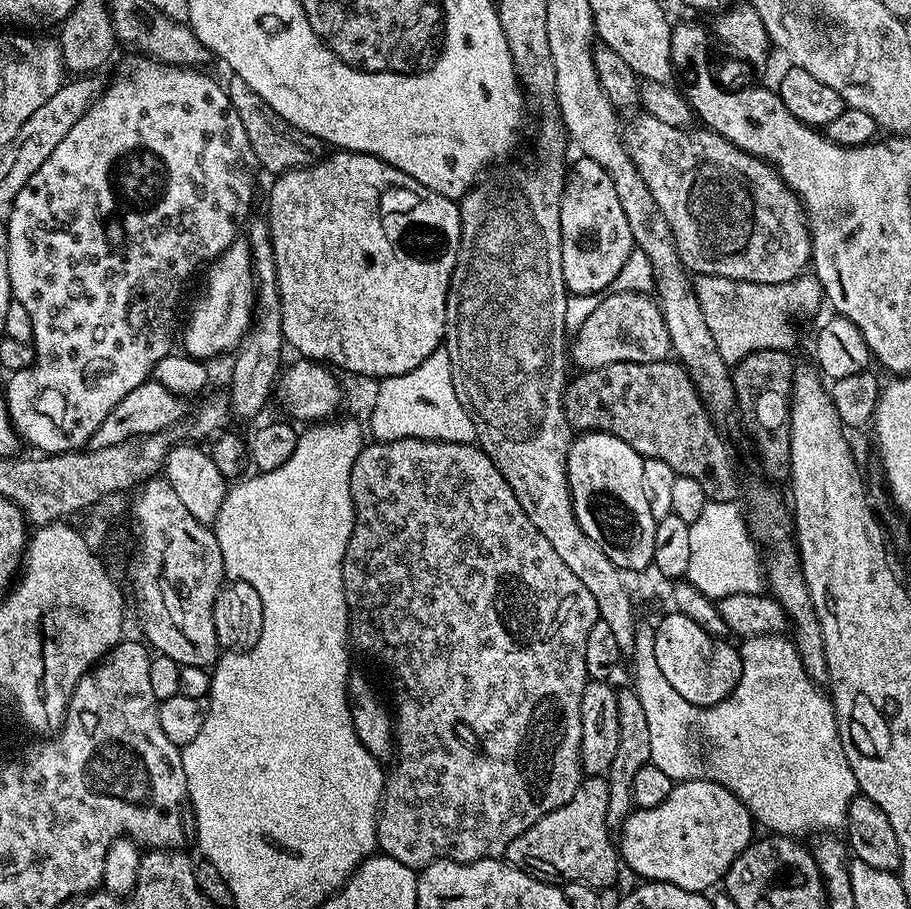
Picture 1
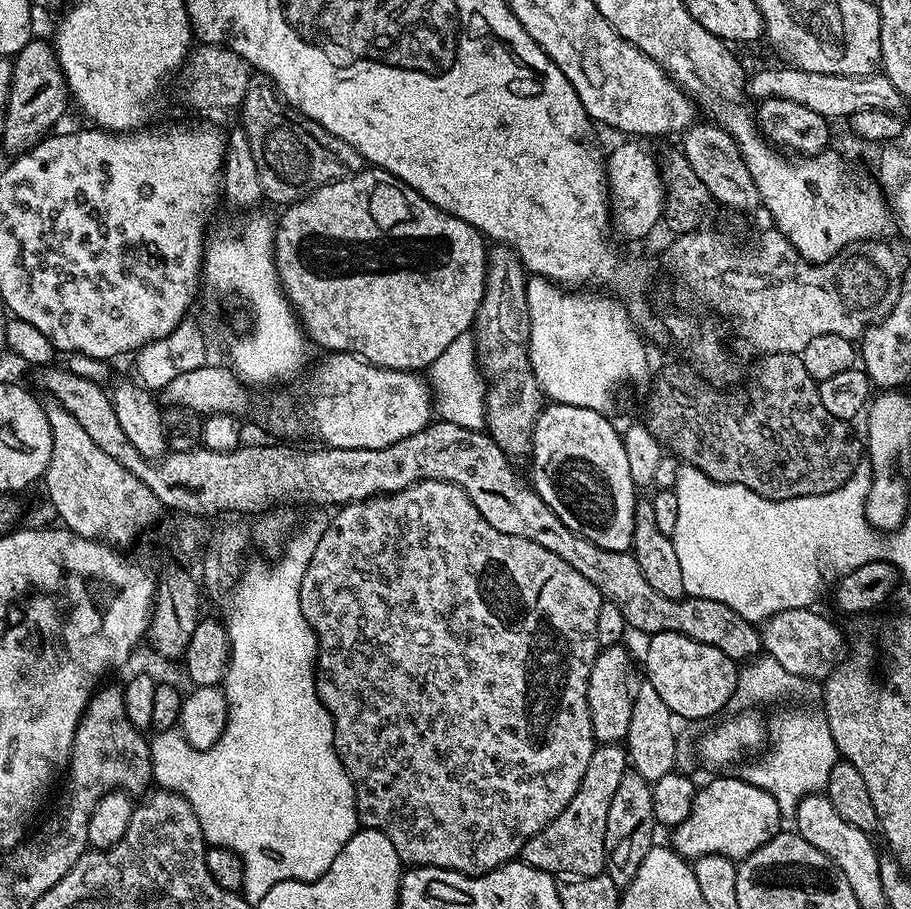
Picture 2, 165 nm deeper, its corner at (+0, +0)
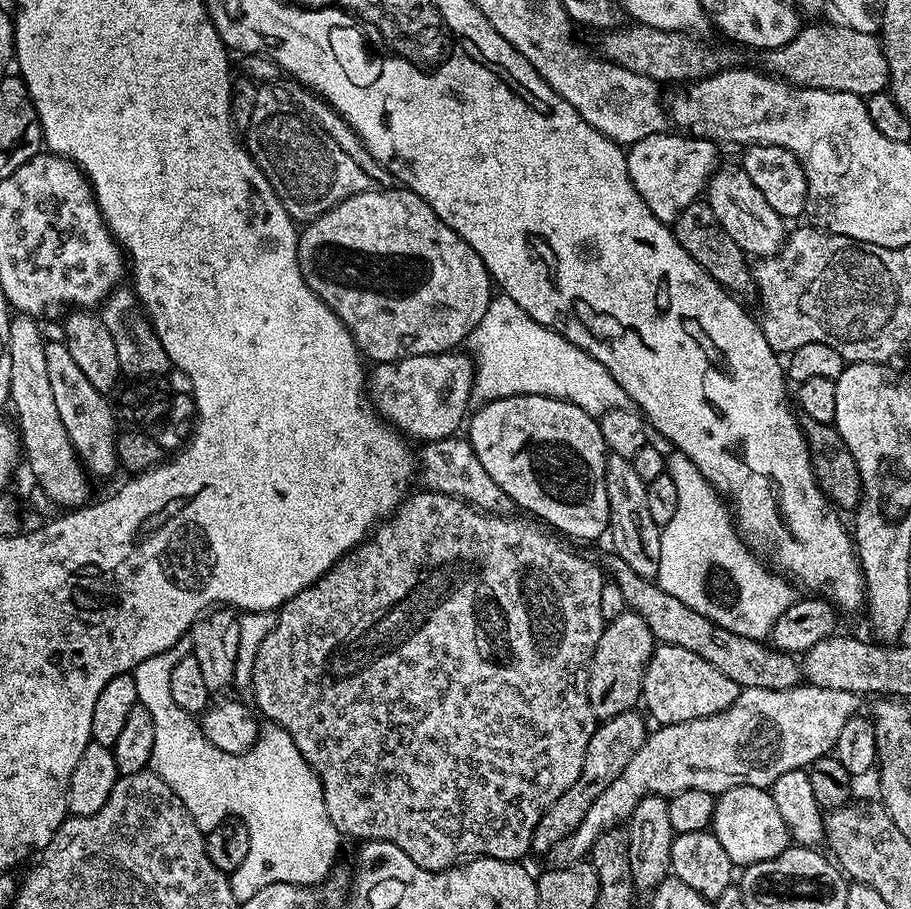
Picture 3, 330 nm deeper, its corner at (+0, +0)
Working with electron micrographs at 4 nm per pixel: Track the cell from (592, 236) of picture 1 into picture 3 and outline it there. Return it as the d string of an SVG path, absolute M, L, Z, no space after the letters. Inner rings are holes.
M665 130L648 135L629 145L625 153L627 172L635 189L642 195L651 213L667 224L674 223L686 207L703 195L720 162L717 150L719 147L715 141L688 134L670 133Z

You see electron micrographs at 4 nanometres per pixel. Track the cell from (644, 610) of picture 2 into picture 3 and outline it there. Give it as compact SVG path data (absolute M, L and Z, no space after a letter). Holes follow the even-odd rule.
M635 573L632 576L626 576L626 580L617 578L614 583L622 590L622 598L626 598L628 608L642 618L646 618L646 626L650 626L654 639L661 644L682 646L698 654L698 658L706 658L710 666L722 670L722 674L726 674L726 678L734 681L739 688L782 690L783 688L795 688L801 683L802 664L795 655L769 646L763 640L751 640L750 638L739 638L737 648L728 648L734 643L730 630L690 610L690 606L686 606L684 602L678 602L674 594L663 592L655 579L648 579Z

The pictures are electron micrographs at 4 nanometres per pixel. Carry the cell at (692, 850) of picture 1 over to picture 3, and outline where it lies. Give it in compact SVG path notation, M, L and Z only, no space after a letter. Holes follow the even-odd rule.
M739 784L716 797L711 832L722 842L722 850L730 857L733 866L747 866L778 858L790 847L790 837L782 813L774 802L771 791L758 786Z

